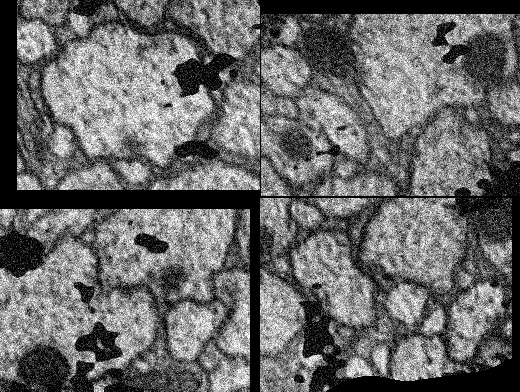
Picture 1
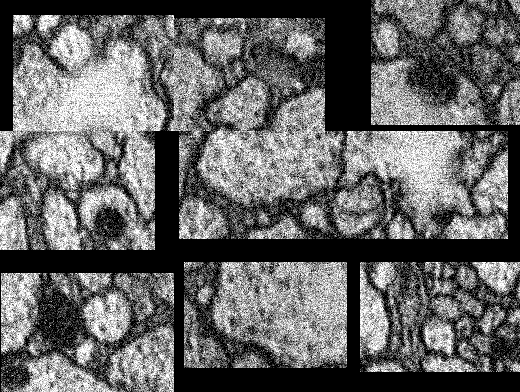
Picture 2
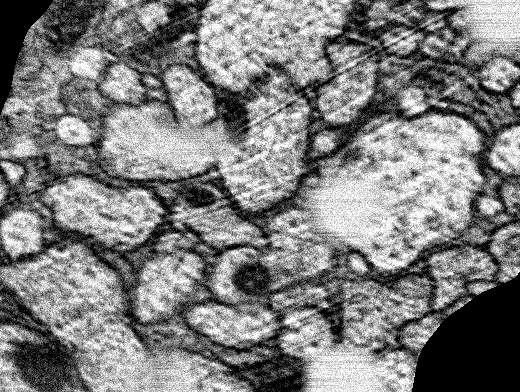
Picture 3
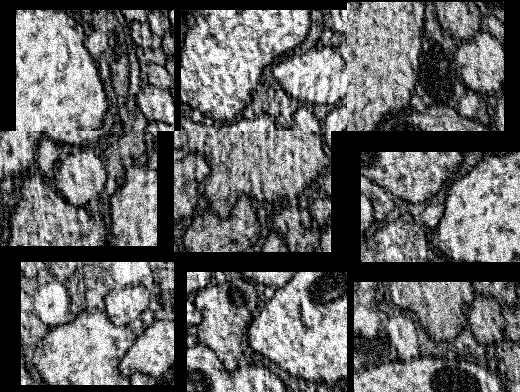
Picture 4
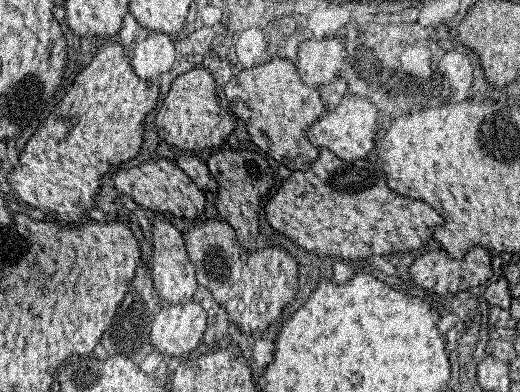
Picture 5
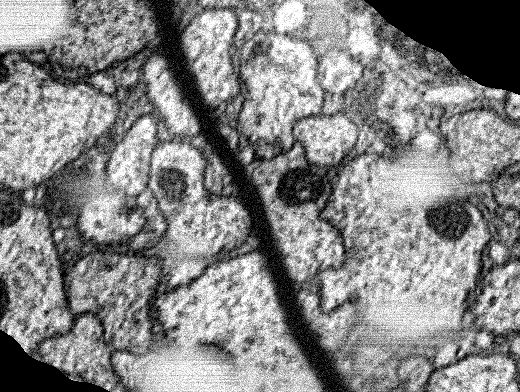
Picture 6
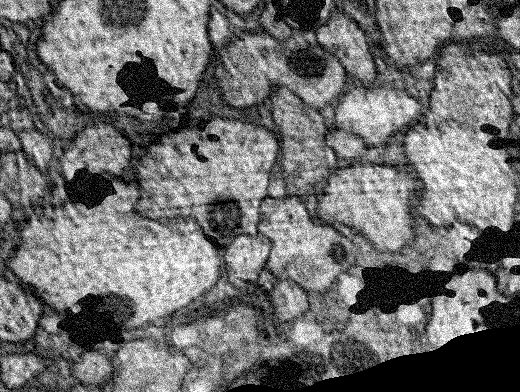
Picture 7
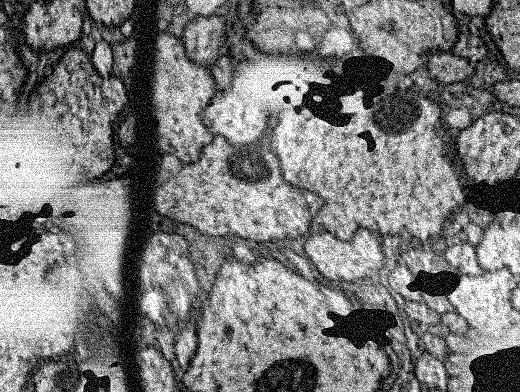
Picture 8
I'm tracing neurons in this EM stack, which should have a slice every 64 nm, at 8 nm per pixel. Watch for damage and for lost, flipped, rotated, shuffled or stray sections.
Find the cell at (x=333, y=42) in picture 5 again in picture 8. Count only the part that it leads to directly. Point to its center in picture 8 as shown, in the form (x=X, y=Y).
(x=203, y=38)

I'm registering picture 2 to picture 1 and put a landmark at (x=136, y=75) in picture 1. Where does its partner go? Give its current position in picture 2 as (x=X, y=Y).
(x=284, y=308)

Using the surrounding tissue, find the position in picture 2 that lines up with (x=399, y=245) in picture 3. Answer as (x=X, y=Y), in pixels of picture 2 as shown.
(x=246, y=322)

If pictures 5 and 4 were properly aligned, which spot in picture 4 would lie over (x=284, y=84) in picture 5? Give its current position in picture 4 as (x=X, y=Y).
(x=93, y=335)

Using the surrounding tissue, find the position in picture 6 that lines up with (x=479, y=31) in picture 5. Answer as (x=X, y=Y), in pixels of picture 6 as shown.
(x=465, y=130)

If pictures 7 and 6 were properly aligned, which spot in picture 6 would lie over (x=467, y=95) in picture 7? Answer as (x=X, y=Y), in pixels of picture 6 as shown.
(x=97, y=33)

